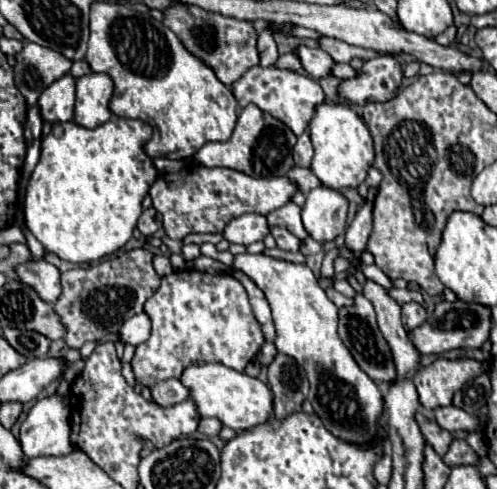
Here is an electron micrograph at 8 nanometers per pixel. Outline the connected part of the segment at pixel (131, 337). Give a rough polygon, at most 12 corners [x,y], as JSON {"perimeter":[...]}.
{"perimeter":[[145,312],[121,326],[123,344],[137,346],[151,334]]}

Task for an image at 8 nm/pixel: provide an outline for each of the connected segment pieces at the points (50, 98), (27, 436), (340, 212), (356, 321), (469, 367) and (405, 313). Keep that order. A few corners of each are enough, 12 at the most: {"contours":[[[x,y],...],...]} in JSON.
{"contours":[[[75,78],[55,80],[39,98],[47,122],[73,120]],[[61,396],[39,400],[21,424],[27,458],[65,456],[69,410]],[[311,190],[303,226],[317,242],[343,234],[349,202],[339,190]],[[373,304],[339,308],[339,336],[379,386],[395,376]],[[435,358],[413,382],[421,406],[449,406],[481,374],[475,358]],[[417,302],[403,304],[401,322],[407,332],[421,326],[427,312]]]}

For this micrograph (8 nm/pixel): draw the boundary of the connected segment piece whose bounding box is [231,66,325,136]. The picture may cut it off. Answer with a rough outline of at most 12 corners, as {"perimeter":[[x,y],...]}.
{"perimeter":[[277,66],[249,68],[233,90],[295,136],[325,100],[319,82]]}

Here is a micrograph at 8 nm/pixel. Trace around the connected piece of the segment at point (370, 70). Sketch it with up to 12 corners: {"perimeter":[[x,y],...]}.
{"perimeter":[[393,56],[365,62],[339,94],[355,104],[397,94],[403,70]]}

